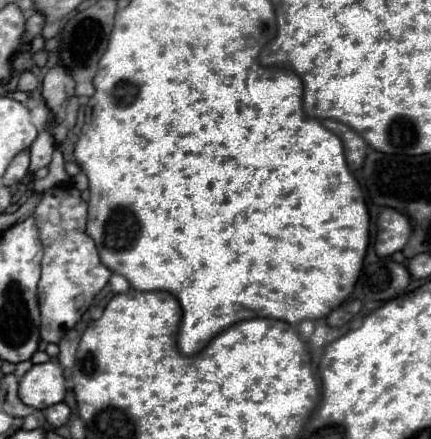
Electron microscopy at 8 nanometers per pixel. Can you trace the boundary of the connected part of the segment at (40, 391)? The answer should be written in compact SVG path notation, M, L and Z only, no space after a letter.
M59 362L33 366L19 382L19 398L33 408L49 408L65 398L65 376Z

